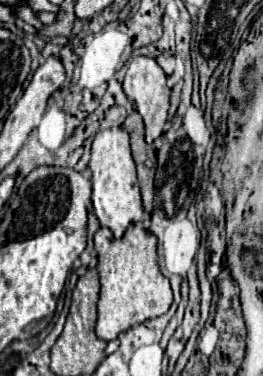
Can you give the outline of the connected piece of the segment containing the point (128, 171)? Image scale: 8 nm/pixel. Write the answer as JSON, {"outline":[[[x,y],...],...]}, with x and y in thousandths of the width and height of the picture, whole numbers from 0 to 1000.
{"outline":[[[411,340],[357,362],[350,410],[335,447],[350,457],[350,543],[357,569],[373,574],[380,596],[418,606],[433,633],[464,633],[471,612],[494,596],[517,596],[567,577],[540,553],[540,527],[517,447],[494,391],[494,364],[471,340]]]}

